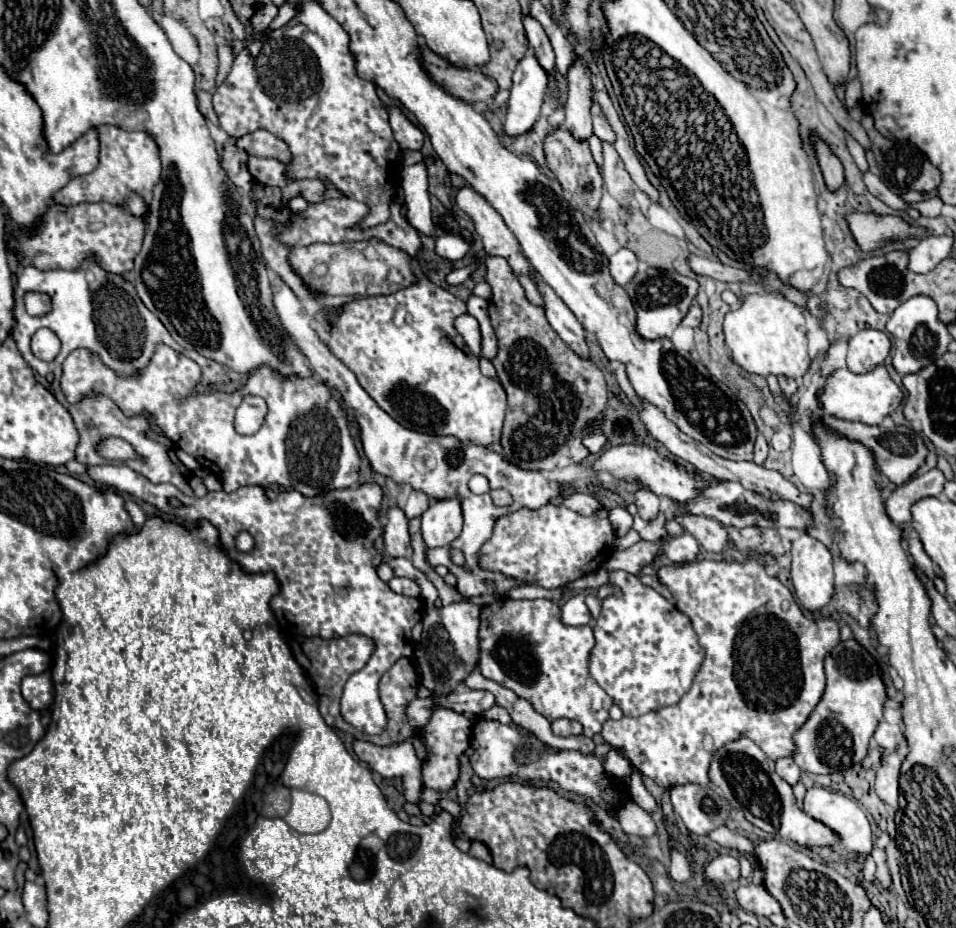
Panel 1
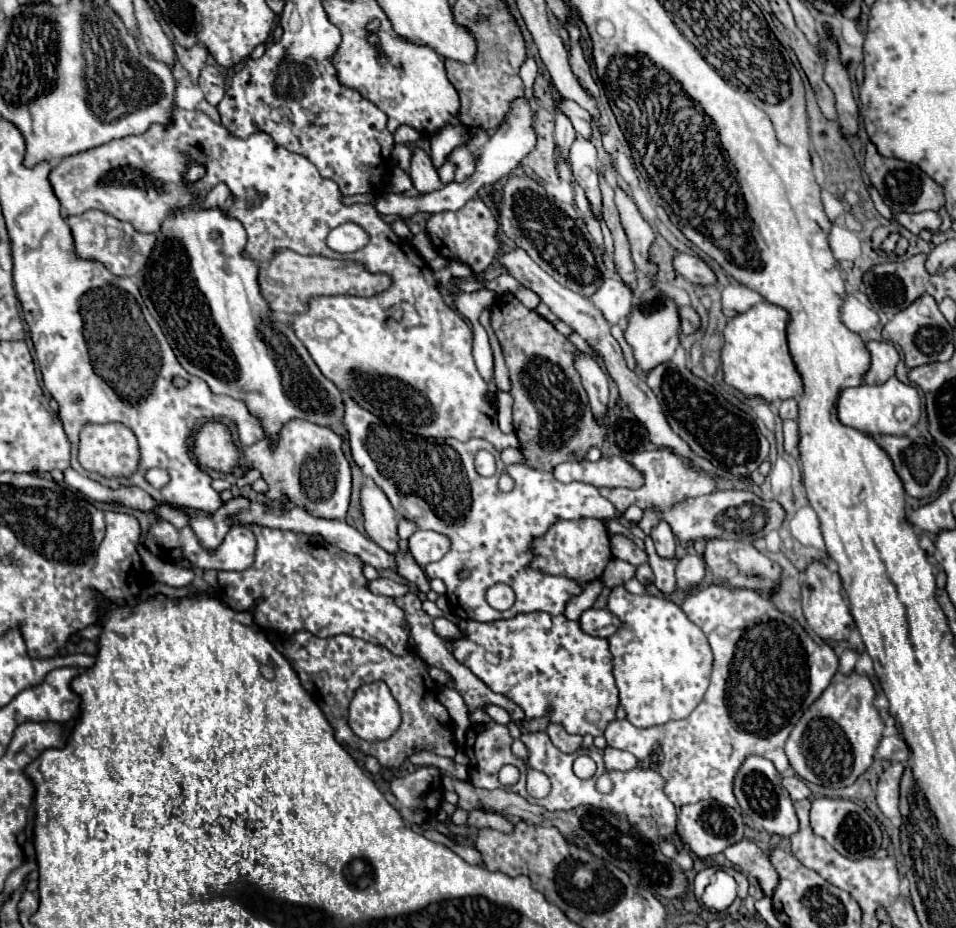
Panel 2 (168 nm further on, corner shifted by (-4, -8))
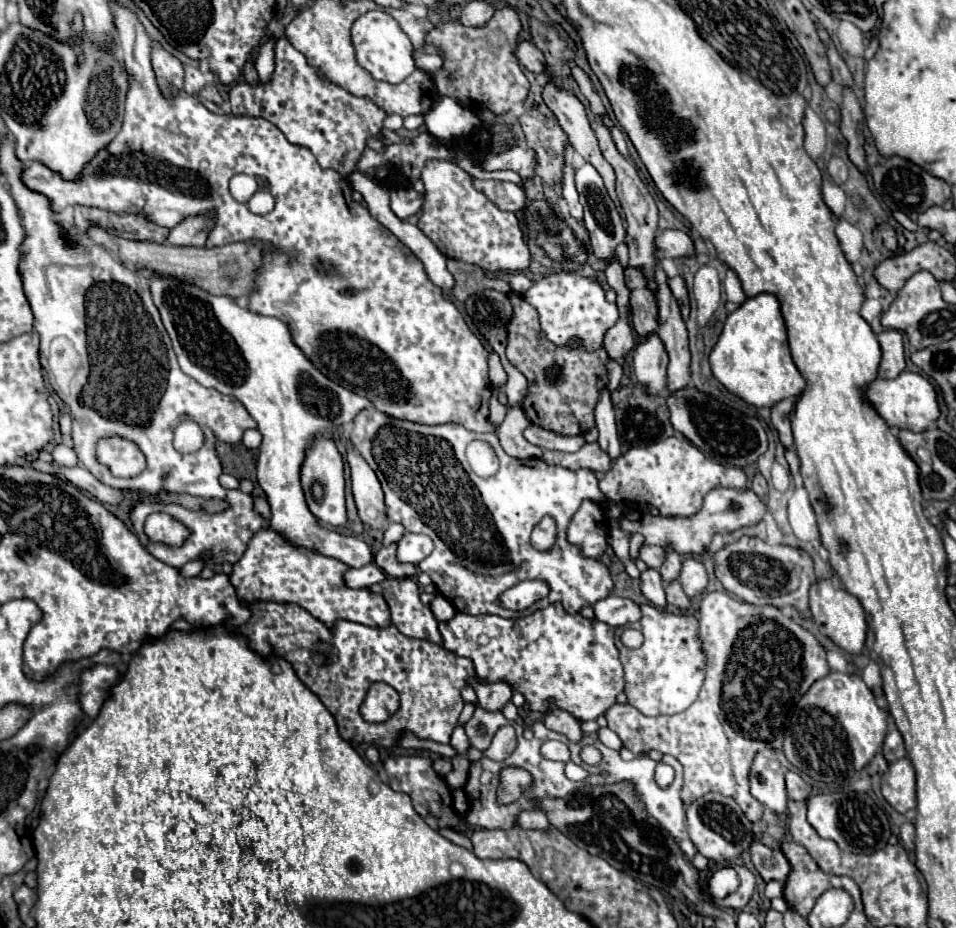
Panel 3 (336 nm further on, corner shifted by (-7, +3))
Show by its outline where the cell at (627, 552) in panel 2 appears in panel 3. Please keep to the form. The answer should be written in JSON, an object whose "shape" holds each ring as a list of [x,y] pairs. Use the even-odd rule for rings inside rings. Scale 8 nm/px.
{"shape":[[[641,544],[641,548],[639,548],[639,558],[641,558],[649,568],[659,568],[659,566],[663,564],[663,560],[665,560],[661,546],[647,546],[647,544]]]}

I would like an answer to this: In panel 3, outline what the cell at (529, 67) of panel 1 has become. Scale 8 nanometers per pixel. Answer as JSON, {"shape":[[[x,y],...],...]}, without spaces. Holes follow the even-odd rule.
{"shape":[[[401,186],[391,190],[391,210],[401,218],[409,218],[421,210],[425,202],[425,194],[417,192],[413,186]]]}

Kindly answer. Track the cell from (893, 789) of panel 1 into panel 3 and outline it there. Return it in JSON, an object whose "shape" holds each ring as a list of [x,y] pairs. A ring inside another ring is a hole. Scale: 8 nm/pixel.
{"shape":[[[907,758],[889,764],[881,778],[881,792],[885,800],[901,814],[915,808],[915,772]]]}

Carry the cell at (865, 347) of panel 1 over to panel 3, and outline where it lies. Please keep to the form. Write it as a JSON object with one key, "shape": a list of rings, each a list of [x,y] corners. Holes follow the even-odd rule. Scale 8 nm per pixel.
{"shape":[[[885,330],[877,336],[881,344],[881,364],[879,378],[895,378],[905,370],[905,352],[903,352],[903,336],[897,330]]]}

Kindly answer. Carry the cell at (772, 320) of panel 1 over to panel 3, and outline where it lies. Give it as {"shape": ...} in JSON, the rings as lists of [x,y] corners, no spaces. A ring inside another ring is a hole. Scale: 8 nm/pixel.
{"shape":[[[757,294],[747,298],[727,316],[723,332],[709,354],[709,362],[715,378],[727,390],[757,408],[773,406],[789,396],[799,396],[805,388],[805,380],[789,352],[781,304],[773,294]]]}

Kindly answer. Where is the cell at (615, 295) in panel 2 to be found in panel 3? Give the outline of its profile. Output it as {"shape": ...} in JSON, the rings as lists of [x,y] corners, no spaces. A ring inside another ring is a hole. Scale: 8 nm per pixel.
{"shape":[[[557,272],[537,280],[523,298],[537,308],[541,318],[541,328],[553,344],[567,346],[573,336],[581,338],[585,348],[599,348],[603,344],[603,334],[619,320],[619,310],[615,302],[605,298],[605,286],[597,278],[585,278],[575,272]]]}

